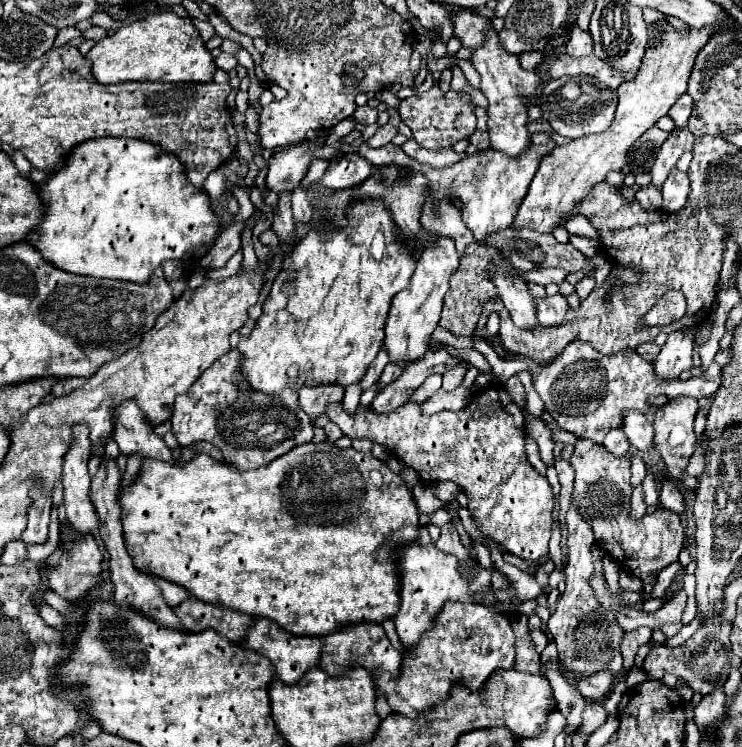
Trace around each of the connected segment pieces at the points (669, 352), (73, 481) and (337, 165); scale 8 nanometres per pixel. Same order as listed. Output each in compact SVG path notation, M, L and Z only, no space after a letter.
M687 330L669 334L667 344L653 362L655 376L663 380L677 380L681 372L693 368L693 340Z
M83 424L73 426L73 444L63 456L63 486L65 486L65 514L77 532L95 532L99 528L97 512L89 500L89 472L87 462L91 456L89 428Z
M343 154L329 160L329 168L321 178L321 184L331 190L349 190L363 184L371 176L371 164L359 154Z

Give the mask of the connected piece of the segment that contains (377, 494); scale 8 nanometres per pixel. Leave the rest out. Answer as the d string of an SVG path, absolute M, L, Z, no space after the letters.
M309 442L295 446L295 450L289 450L287 454L275 458L275 462L261 466L259 470L235 470L235 466L219 462L207 454L197 454L187 464L147 458L141 462L139 474L133 480L133 484L127 490L121 490L119 504L121 504L125 548L133 560L133 566L139 572L155 578L169 578L169 582L177 582L201 602L239 610L249 616L269 618L279 628L299 636L327 636L347 624L383 622L387 618L393 618L395 612L399 610L399 576L397 576L395 544L417 542L417 528L419 528L415 500L405 482L397 474L393 474L381 460L373 458L369 452L357 452L353 448L343 450L331 442L321 442L321 444Z

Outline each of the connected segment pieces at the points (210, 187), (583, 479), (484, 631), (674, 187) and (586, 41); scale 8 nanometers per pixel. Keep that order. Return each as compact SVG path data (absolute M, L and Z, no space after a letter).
M215 170L207 176L207 182L203 184L203 192L209 194L209 198L221 198L227 188L225 188L225 176L223 176L223 170Z
M579 438L571 456L571 464L575 468L573 498L583 510L587 522L593 526L597 546L613 556L631 574L635 574L645 584L645 590L651 592L655 584L655 574L671 562L677 562L683 548L683 526L679 516L671 510L657 508L653 514L645 514L641 520L631 520L631 460L627 456L619 458L611 454L603 444Z
M447 602L443 606L443 612L439 612L439 618L431 624L431 630L423 634L423 640L419 640L419 646L411 652L403 652L403 664L405 674L391 678L387 670L379 674L379 678L373 678L373 684L377 690L385 692L385 696L399 694L409 704L409 712L405 712L409 718L417 718L423 714L423 710L433 708L437 702L445 700L451 682L449 676L467 676L467 686L471 690L479 690L483 682L499 668L513 668L515 658L515 634L511 630L509 618L505 614L495 614L487 610L481 604L473 602Z
M677 168L671 170L667 180L663 182L663 210L665 212L679 212L689 194L689 178L685 172L679 172Z
M577 24L571 26L571 38L567 42L567 54L569 56L589 56L593 52L593 40L587 30L581 30Z

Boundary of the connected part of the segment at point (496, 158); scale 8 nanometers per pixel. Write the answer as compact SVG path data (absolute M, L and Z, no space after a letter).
M535 132L531 134L531 146L527 148L527 154L519 154L519 158L507 158L505 154L499 154L499 150L487 148L477 154L467 154L461 162L441 170L431 168L427 164L419 164L417 172L423 172L425 178L429 178L433 196L437 200L449 198L453 194L461 198L463 202L461 216L463 220L467 220L467 226L475 232L475 240L477 240L465 250L467 254L471 254L479 244L485 242L489 234L511 226L515 218L515 210L519 210L519 202L523 202L523 194L527 194L527 186L531 184L531 178L535 176L541 158L549 154L553 148L555 142L549 132Z

